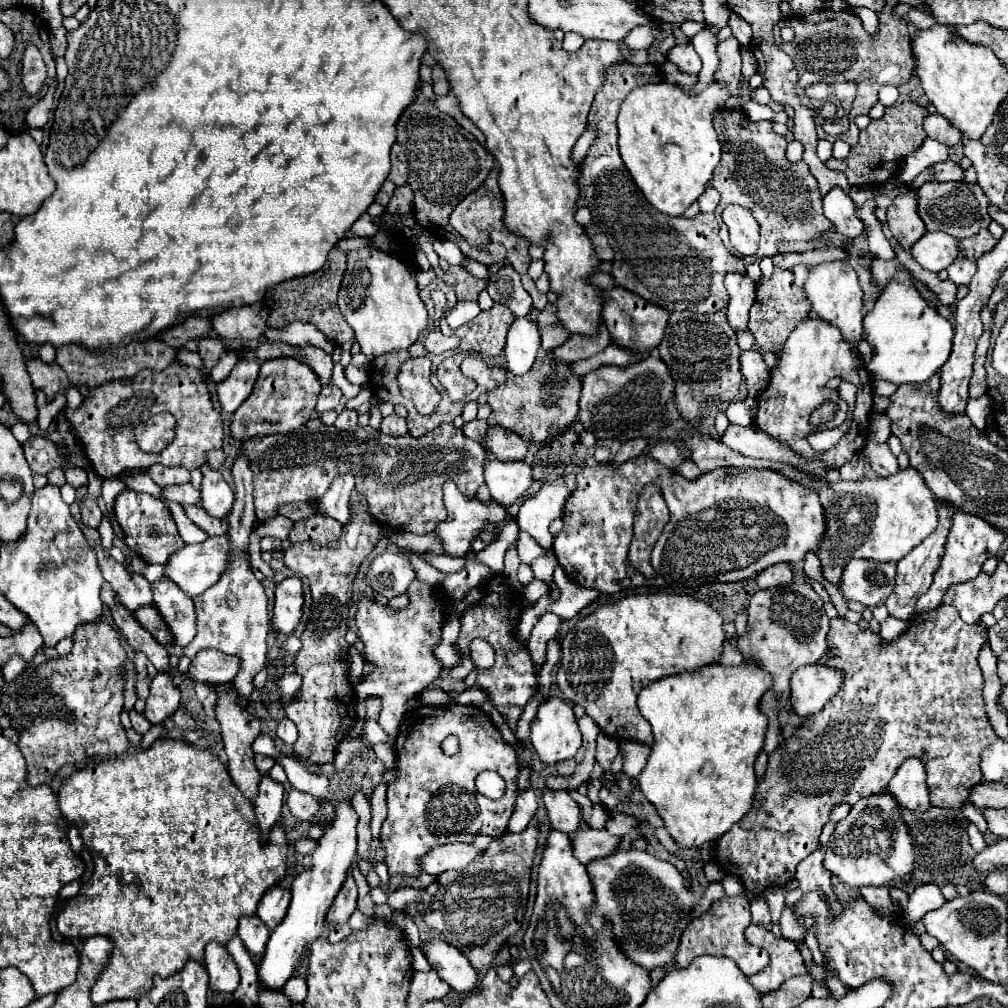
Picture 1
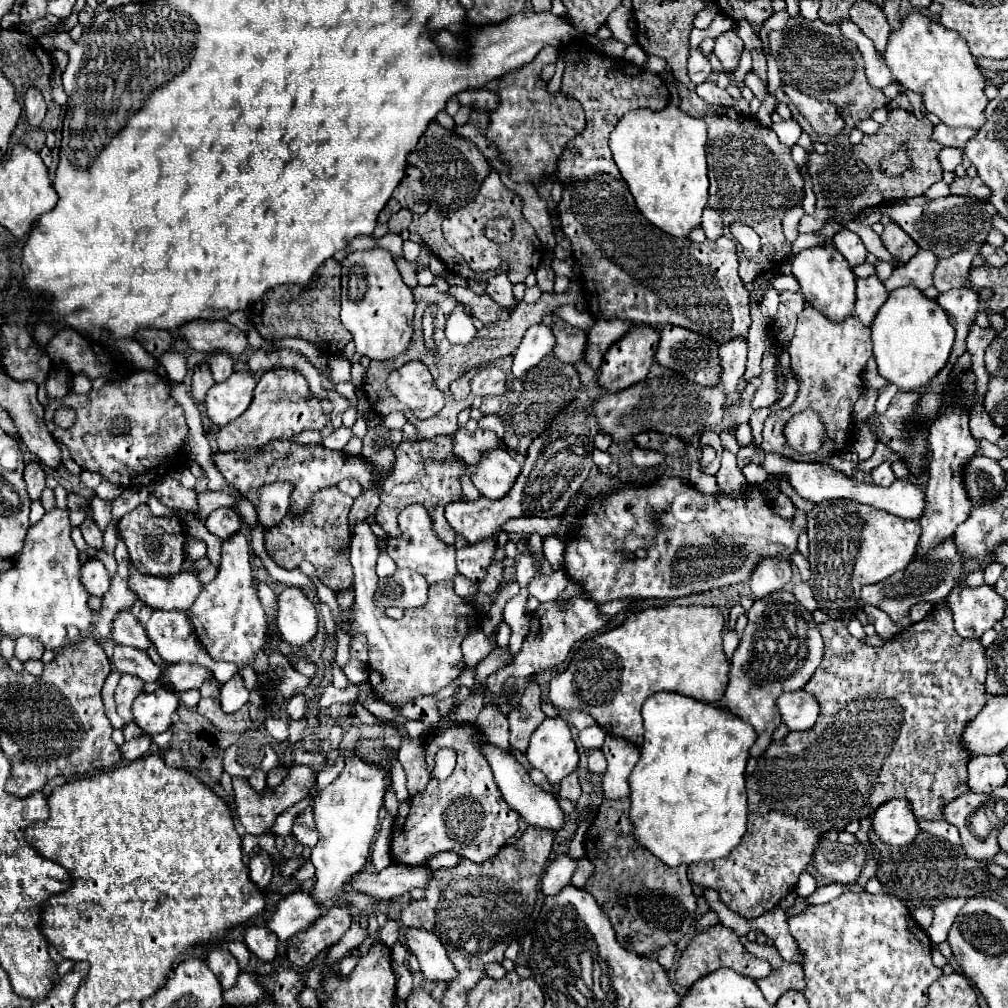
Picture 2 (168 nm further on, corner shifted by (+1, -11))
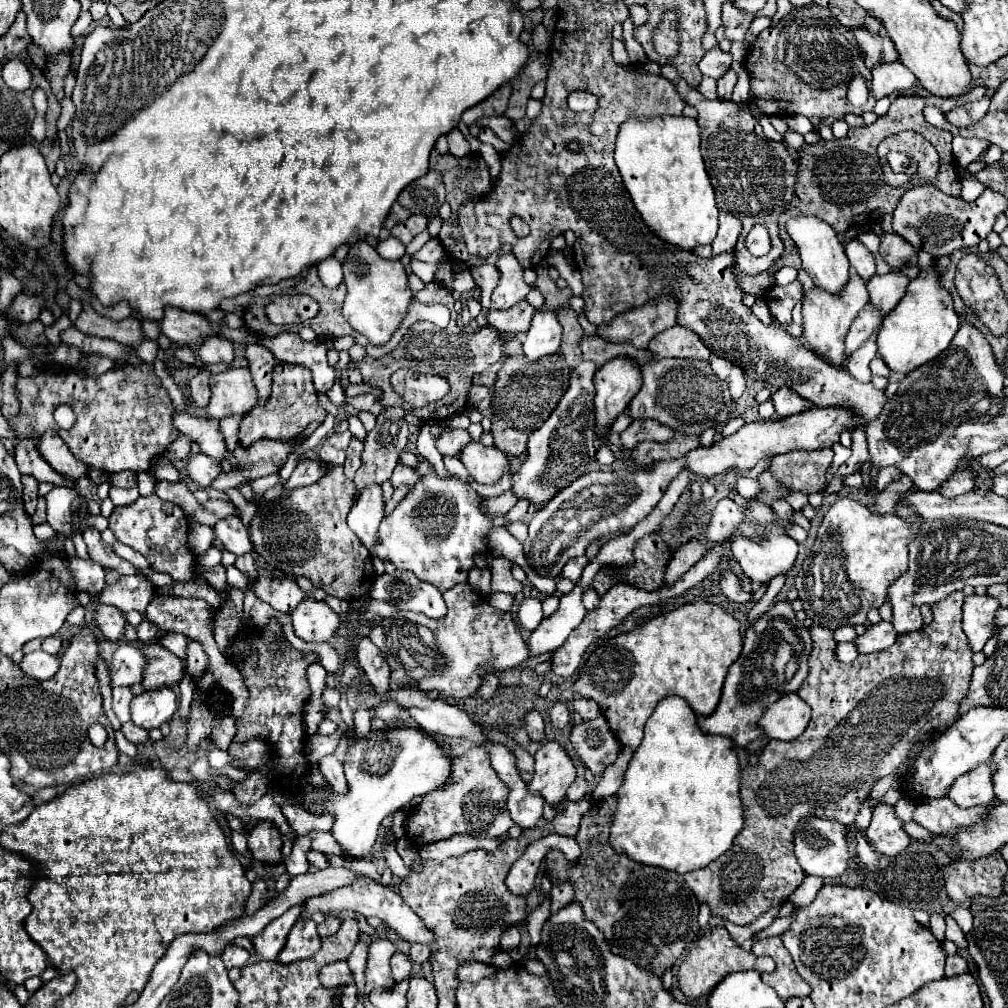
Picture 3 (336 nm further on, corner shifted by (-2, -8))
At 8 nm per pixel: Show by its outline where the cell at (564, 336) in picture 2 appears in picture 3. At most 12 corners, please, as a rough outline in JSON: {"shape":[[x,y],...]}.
{"shape":[[597,334],[583,336],[579,348],[583,360],[603,366],[611,358],[629,356],[639,364],[647,350],[629,344],[609,344]]}

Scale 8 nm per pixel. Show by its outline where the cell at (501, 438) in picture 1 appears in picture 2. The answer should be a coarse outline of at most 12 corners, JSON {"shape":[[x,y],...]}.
{"shape":[[458,429],[452,453],[478,465],[480,451],[496,447],[492,431]]}

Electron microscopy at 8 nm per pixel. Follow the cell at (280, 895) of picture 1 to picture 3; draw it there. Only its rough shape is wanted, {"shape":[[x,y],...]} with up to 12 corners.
{"shape":[[353,882],[303,902],[301,920],[353,910],[389,924],[409,944],[433,930],[389,886]]}

